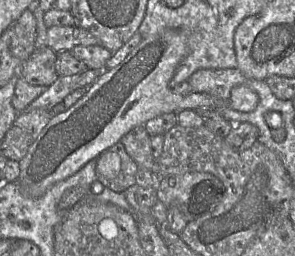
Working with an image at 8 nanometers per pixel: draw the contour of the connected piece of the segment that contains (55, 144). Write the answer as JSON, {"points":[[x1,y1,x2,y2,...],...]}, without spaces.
{"points":[[167,29,144,38,119,65,103,70,72,107,63,113,52,116,37,139,29,146,26,155,19,161,18,184,21,193,32,199,41,197,53,185,72,176,89,161,96,159,101,153,120,142,121,138,130,130,144,126,147,121,157,116,178,113,186,109,218,109,224,105,240,112,252,112,256,109,259,96,253,89,245,85,233,87,226,103,206,93,175,94,170,88,170,81,187,53,187,35,180,29]]}

